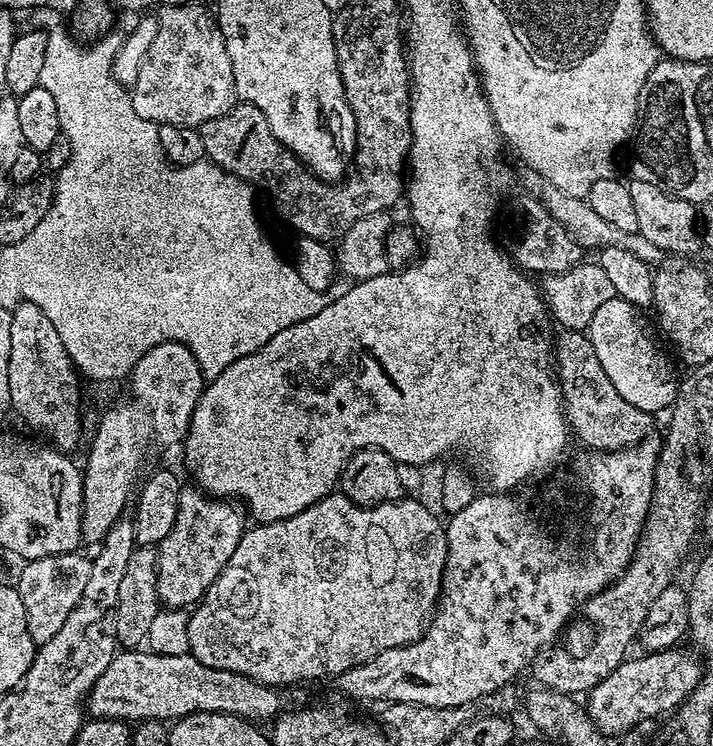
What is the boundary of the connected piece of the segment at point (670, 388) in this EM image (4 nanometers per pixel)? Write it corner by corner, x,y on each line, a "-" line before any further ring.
614,298
610,302
602,302
594,318
586,330
586,335
598,353
598,362
602,362
602,370
614,382
614,390
630,402
630,406
638,406
638,410
659,414
663,408
671,409
676,402
677,377
672,377
672,368
664,357
656,340
644,329
640,321
641,313
630,302

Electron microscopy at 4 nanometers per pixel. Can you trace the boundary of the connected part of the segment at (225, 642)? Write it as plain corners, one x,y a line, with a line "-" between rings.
343,494
323,496
317,504
312,504
297,516
291,516
269,524
257,523
249,527
238,542
230,562
214,578
206,590
204,599
191,609
188,617
188,651
202,666
214,666
214,670
230,670
259,684
300,684
303,680
324,680
327,676
339,678
343,672
365,664
370,658
382,654
387,648
406,646
420,639
424,629
440,599
440,587
444,581
444,567
448,543
444,533
445,525
441,517
415,498
391,500
385,504
373,504
371,508
361,508

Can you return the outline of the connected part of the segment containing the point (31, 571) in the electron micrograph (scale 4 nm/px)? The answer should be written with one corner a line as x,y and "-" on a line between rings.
79,551
47,556
37,560
29,560
20,572
18,587
22,606
26,606
26,626
30,630
30,638
37,646
44,644
70,618
70,610
78,606
78,598
82,598
82,589
90,578
91,559
86,555
80,556

